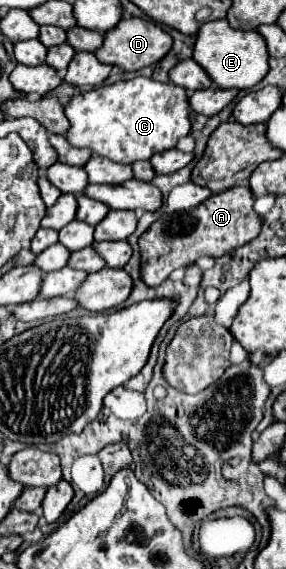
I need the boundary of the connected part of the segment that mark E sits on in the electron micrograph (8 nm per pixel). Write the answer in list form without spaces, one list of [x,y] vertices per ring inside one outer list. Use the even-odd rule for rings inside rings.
[[[227,19],[207,21],[201,25],[193,49],[193,59],[207,71],[207,75],[221,89],[251,89],[255,87],[269,71],[269,53],[267,43],[257,31],[241,31],[229,27]]]

